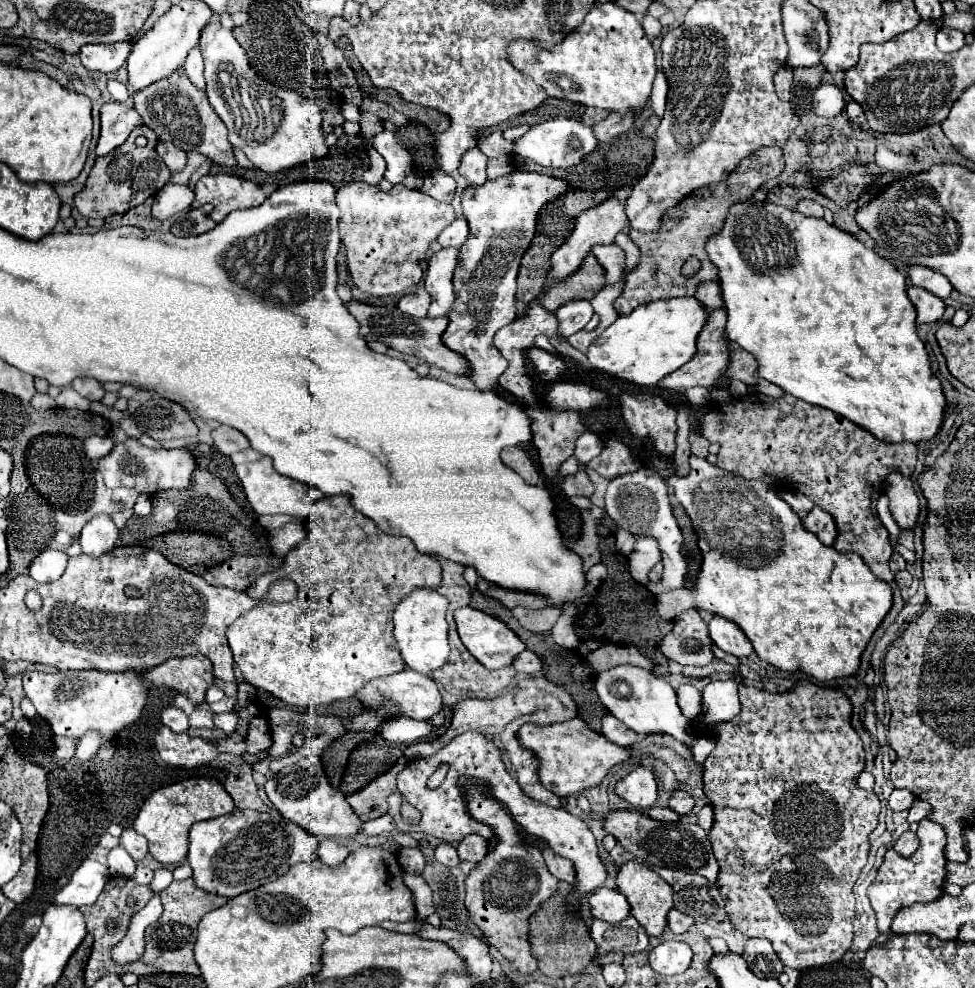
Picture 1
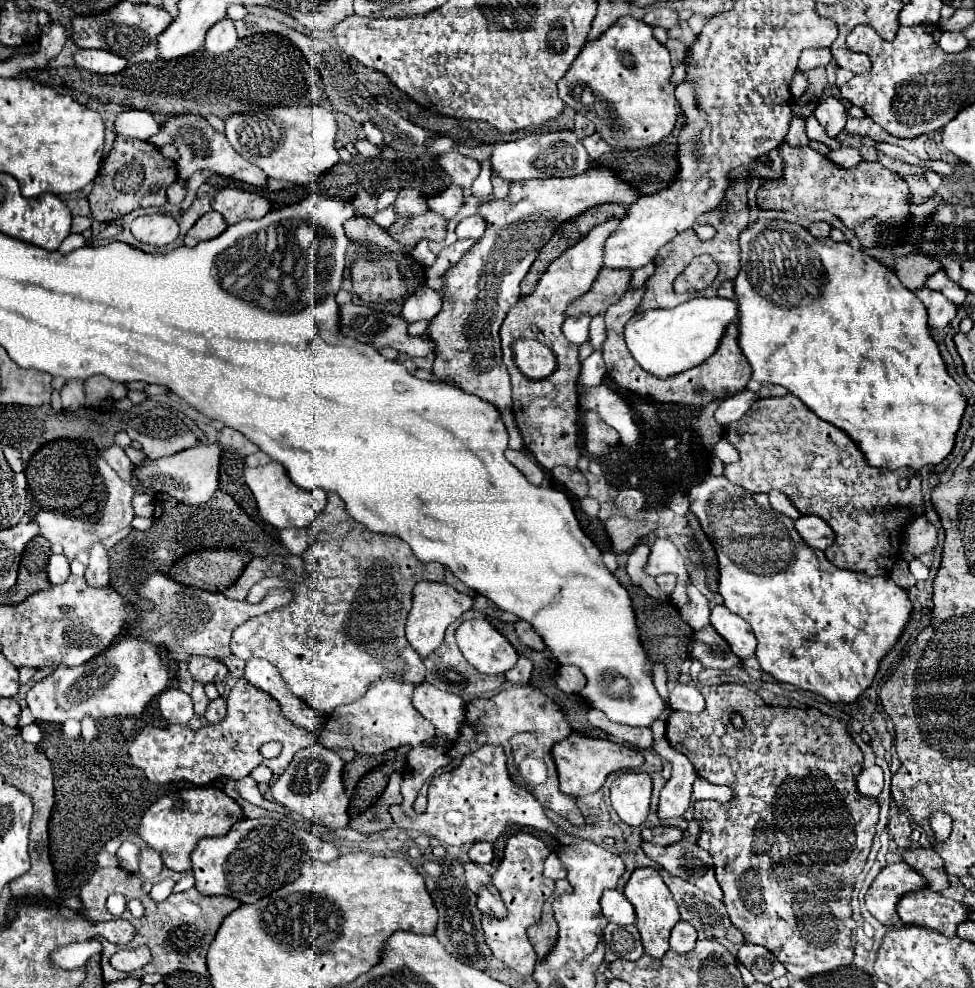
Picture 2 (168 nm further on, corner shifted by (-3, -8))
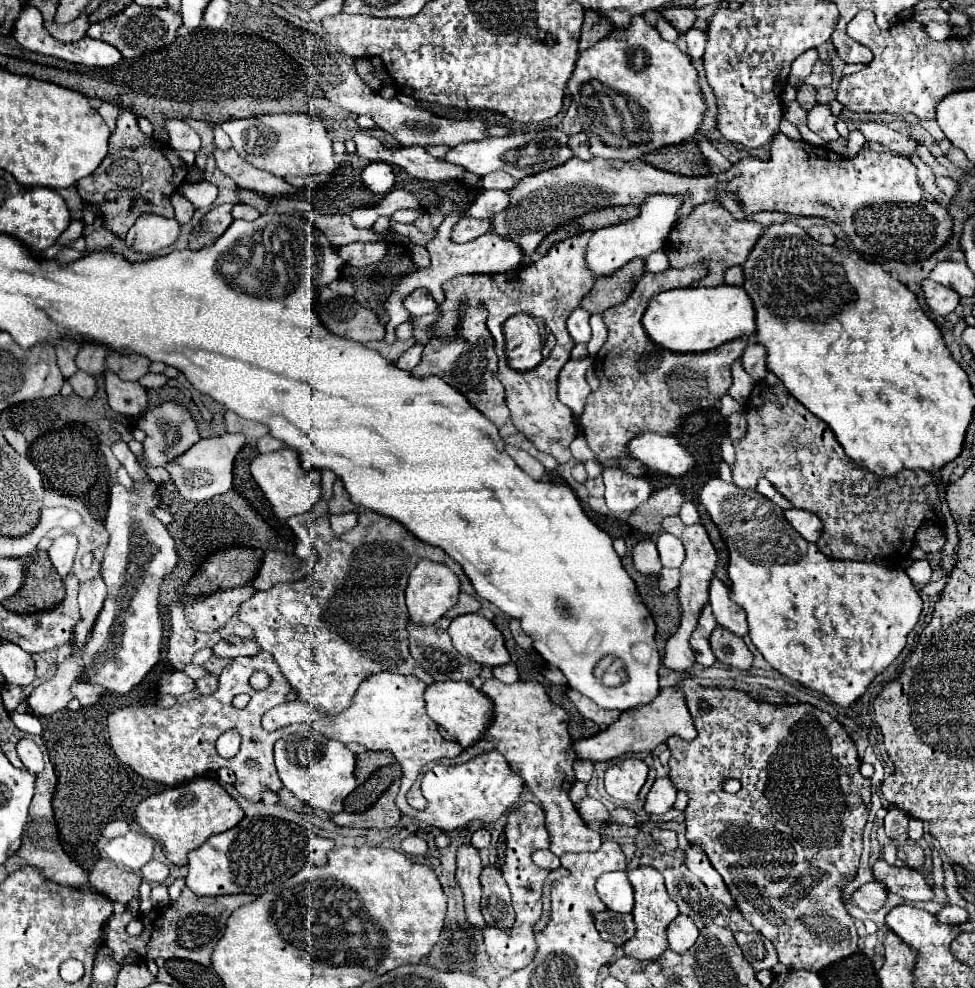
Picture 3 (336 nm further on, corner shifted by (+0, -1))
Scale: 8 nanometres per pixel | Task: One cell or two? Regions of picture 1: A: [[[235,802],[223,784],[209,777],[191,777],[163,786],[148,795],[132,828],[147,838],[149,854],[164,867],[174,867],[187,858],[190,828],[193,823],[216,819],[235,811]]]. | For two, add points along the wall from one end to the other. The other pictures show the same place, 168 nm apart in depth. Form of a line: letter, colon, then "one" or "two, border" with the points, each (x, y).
A: one

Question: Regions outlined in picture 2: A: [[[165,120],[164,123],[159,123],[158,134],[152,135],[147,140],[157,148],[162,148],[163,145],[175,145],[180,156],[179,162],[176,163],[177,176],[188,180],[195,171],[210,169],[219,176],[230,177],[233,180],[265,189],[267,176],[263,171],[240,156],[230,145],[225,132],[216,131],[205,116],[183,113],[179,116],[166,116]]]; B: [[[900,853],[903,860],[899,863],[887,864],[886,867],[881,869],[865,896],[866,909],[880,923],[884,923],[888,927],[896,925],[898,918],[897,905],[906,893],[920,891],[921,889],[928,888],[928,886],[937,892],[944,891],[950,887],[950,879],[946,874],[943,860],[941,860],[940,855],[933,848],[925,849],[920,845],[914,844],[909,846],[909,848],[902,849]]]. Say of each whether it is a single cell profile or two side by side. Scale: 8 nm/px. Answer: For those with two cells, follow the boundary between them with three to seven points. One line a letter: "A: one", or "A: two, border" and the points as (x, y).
A: one
B: two, border (902, 860), (915, 868), (927, 880), (929, 885)

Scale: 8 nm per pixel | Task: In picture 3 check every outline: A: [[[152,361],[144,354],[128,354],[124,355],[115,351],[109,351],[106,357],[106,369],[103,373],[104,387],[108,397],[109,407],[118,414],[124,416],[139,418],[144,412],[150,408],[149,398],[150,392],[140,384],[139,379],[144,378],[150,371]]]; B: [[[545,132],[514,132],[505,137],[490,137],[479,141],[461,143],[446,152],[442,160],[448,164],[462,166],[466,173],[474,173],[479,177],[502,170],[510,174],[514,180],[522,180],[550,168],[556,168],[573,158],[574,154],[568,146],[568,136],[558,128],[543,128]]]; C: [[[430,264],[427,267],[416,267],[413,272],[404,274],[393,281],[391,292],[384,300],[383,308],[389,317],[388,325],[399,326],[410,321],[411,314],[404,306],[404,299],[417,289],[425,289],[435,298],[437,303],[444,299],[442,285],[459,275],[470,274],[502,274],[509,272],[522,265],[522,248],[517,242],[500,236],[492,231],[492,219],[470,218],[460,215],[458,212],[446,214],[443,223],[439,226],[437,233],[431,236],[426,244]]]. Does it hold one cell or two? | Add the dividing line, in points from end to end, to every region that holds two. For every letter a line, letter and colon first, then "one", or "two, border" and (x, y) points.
A: two, border (106, 369), (110, 368), (122, 379), (137, 381)
B: one
C: two, border (460, 215), (451, 228), (451, 238), (455, 242), (472, 240), (486, 231), (491, 231)

